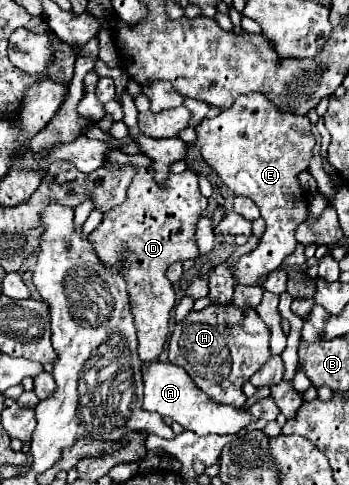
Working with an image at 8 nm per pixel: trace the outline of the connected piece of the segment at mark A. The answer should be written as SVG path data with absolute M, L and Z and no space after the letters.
M143 362L143 386L145 386L145 400L143 410L147 412L159 412L161 416L169 416L177 424L181 424L187 430L197 432L199 436L207 434L235 434L241 428L249 424L249 414L245 410L235 410L227 404L217 404L207 394L203 394L195 382L189 378L189 374L171 362Z

